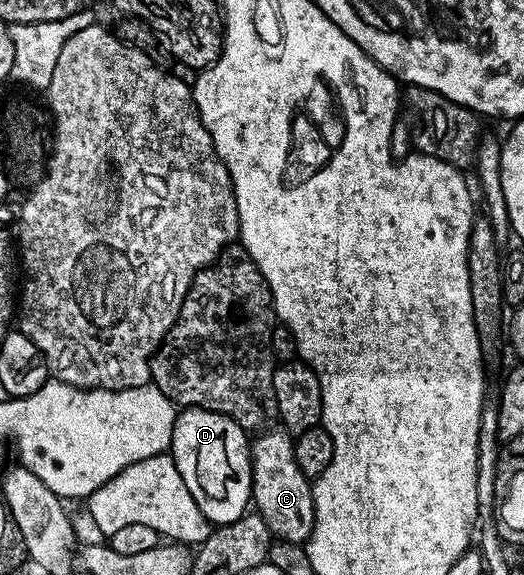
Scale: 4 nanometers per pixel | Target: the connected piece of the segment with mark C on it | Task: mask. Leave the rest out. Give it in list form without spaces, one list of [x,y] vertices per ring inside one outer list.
[[[264,429],[250,440],[251,449],[251,503],[262,515],[276,540],[306,544],[315,527],[312,480],[301,473],[295,456],[295,441],[290,431]]]

